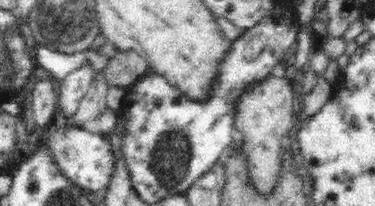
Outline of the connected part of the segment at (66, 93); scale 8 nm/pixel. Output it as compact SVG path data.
M86 62L60 81L58 107L63 116L73 116L78 110L83 97L89 92L95 75L91 62Z

